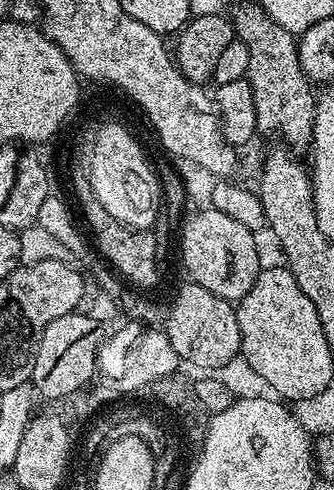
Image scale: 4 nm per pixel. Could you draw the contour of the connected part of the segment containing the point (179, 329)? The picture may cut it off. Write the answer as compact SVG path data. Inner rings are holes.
M185 282L177 297L172 298L163 331L180 361L186 365L194 364L202 370L223 366L241 351L236 307L230 301L211 294L211 290L203 290L203 286L192 282Z

